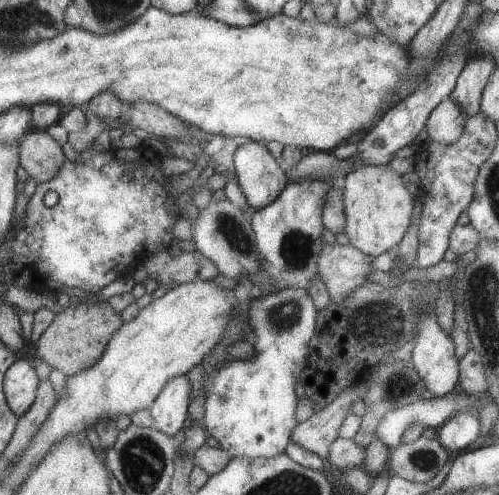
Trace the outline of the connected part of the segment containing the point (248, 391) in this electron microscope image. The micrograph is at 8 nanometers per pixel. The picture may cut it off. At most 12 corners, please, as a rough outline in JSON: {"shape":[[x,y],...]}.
{"shape":[[254,291],[257,356],[211,374],[205,427],[235,457],[285,453],[318,312]]}

